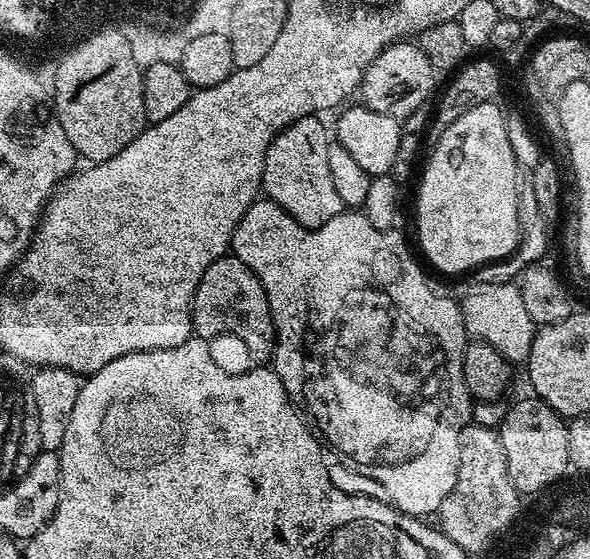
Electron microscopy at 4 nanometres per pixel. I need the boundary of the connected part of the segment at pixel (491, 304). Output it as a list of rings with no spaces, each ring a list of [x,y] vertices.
[[[490,282],[480,283],[480,288],[475,288],[467,297],[462,297],[461,307],[463,310],[463,325],[468,337],[485,342],[493,346],[512,365],[522,365],[529,358],[531,347],[535,341],[537,325],[529,318],[529,313],[525,310],[525,301],[521,298],[521,290],[518,283],[508,282],[505,284],[493,284]]]

